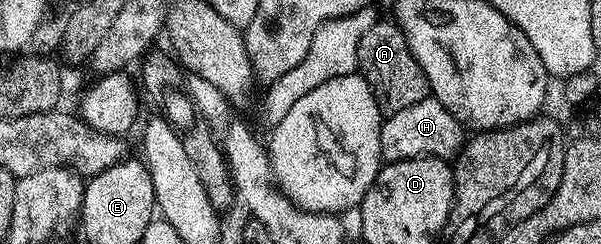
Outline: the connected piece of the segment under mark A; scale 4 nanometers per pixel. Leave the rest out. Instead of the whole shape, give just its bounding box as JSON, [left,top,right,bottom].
[358,20,430,115]

